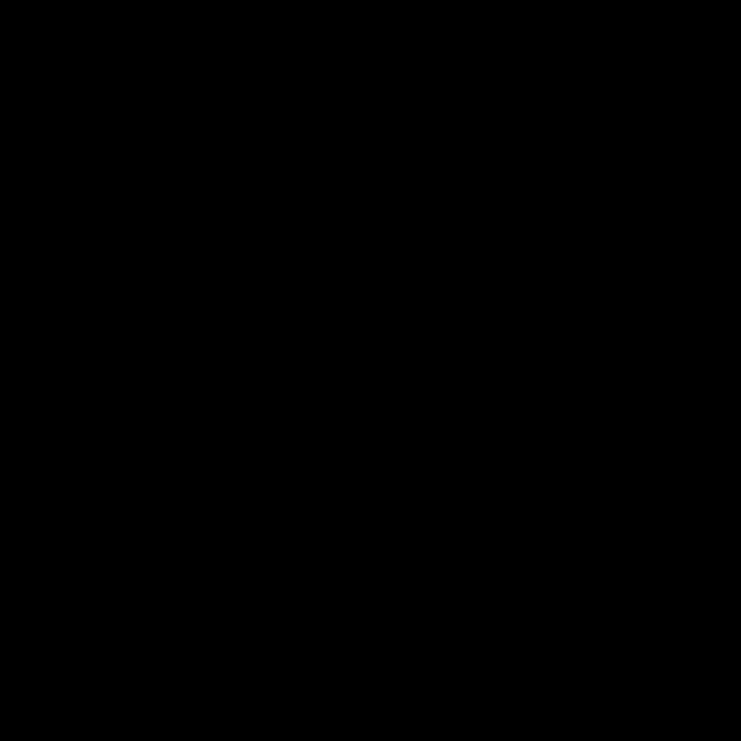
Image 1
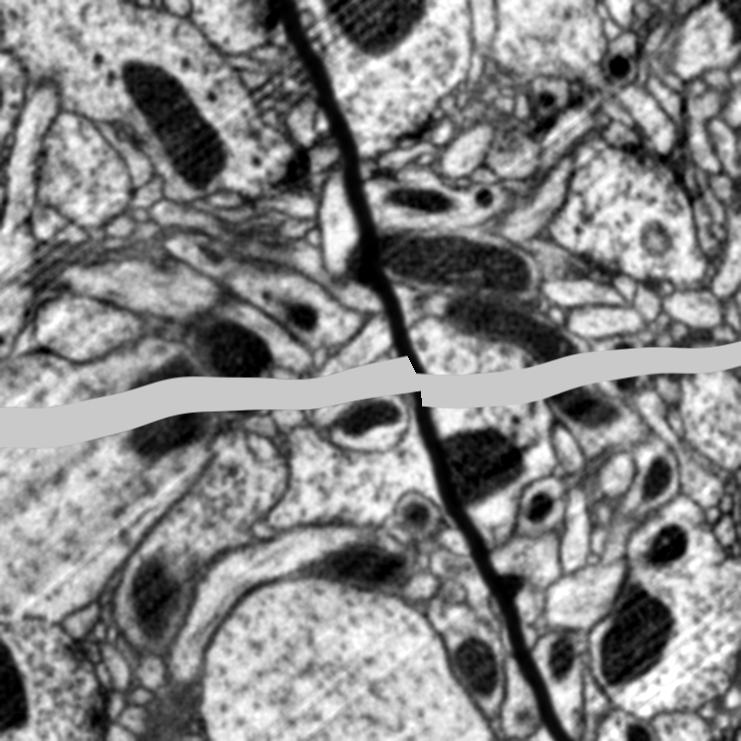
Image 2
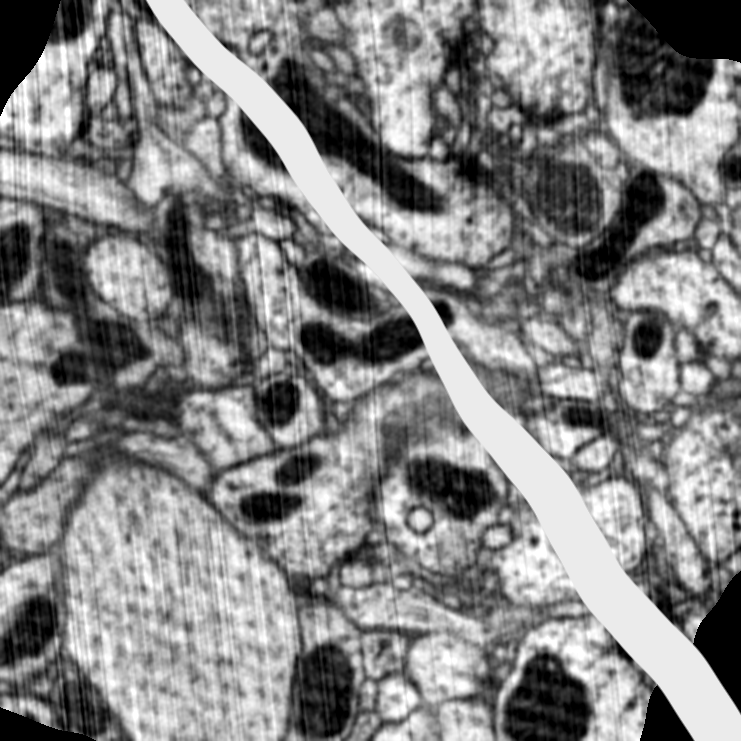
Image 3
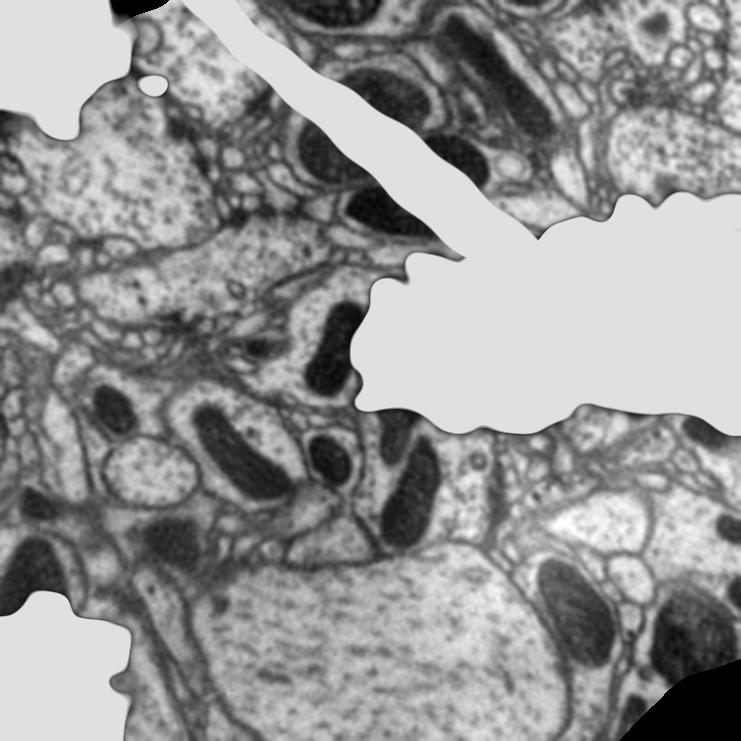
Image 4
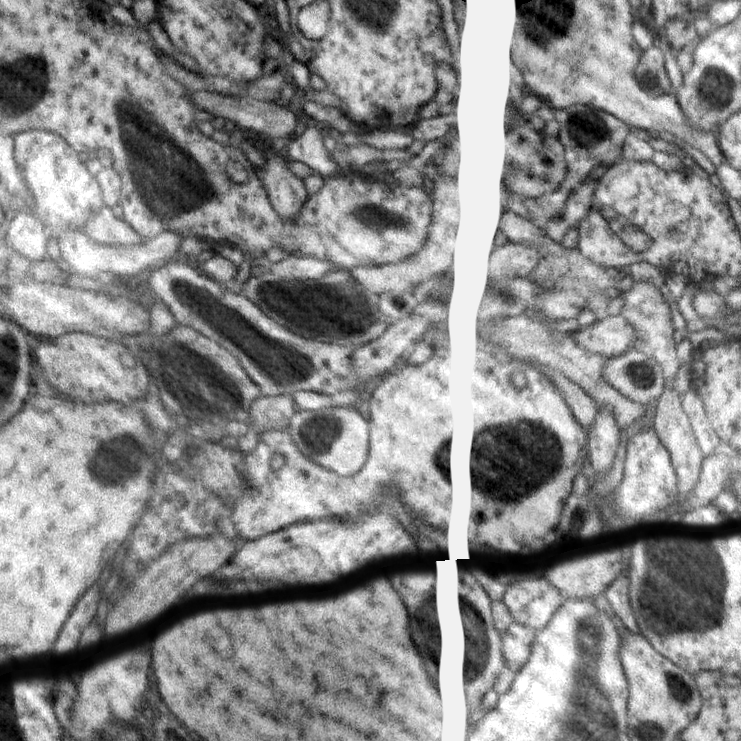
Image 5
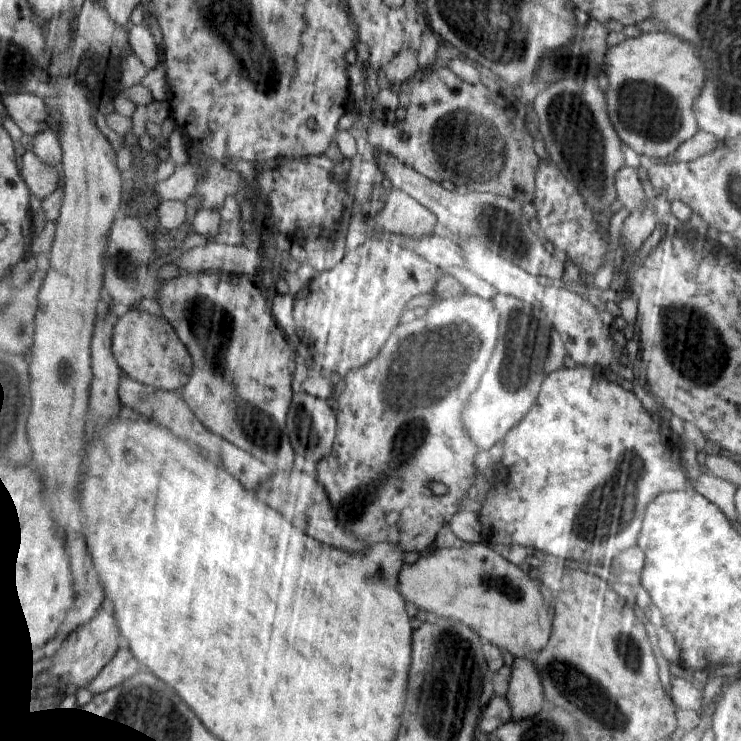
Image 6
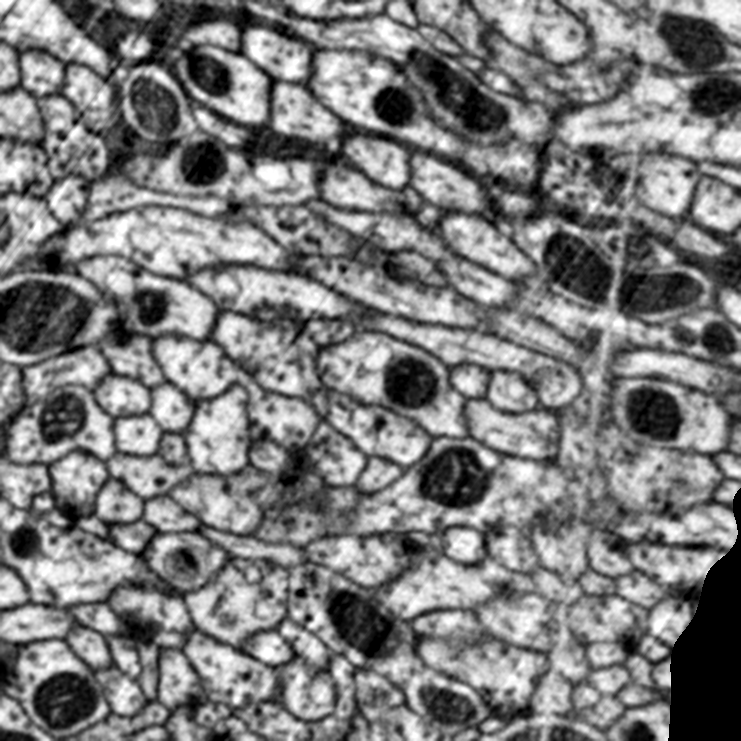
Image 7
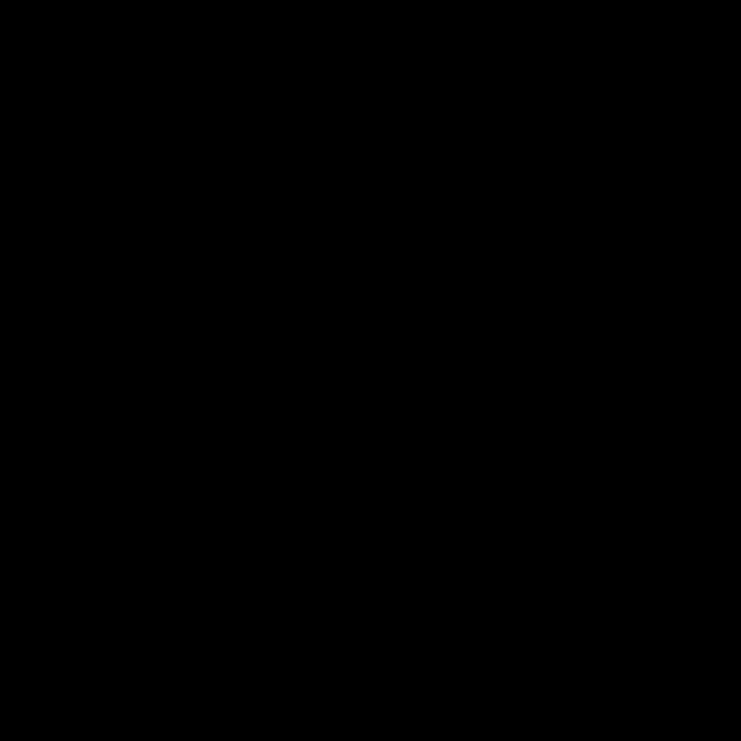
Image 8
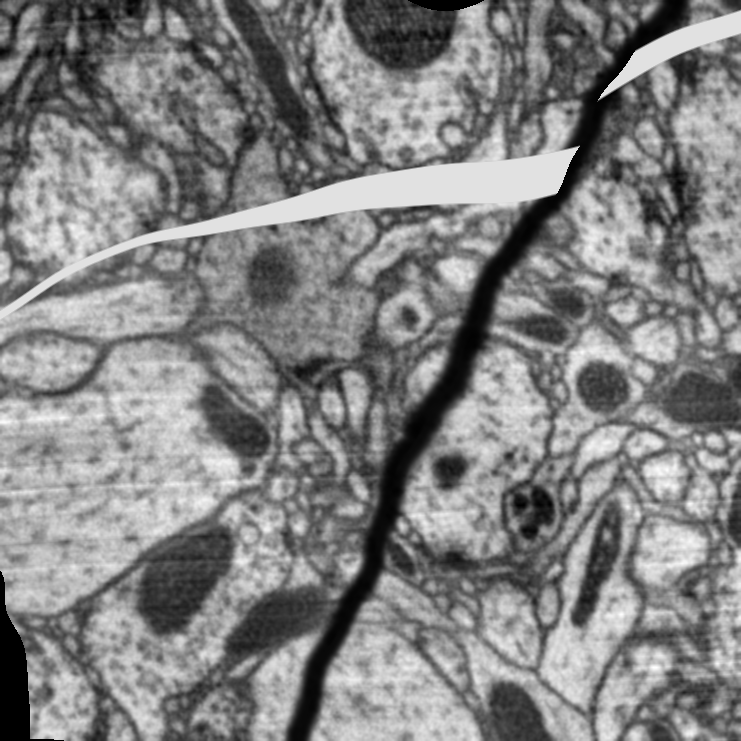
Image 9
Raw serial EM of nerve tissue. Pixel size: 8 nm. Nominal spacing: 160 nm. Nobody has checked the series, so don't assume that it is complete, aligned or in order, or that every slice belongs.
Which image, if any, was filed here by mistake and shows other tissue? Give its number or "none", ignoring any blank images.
7

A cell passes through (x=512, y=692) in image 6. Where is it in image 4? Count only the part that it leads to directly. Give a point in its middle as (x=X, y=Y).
(x=629, y=572)

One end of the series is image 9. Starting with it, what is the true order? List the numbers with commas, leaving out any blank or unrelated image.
9, 2, 5, 3, 4, 6

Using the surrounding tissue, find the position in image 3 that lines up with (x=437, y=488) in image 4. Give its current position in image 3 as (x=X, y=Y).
(x=322, y=511)

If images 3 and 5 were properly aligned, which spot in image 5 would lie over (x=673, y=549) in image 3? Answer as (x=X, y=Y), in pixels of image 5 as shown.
(x=718, y=466)

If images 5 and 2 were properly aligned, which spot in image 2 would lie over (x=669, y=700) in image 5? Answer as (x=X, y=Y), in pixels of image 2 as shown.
(x=623, y=739)

